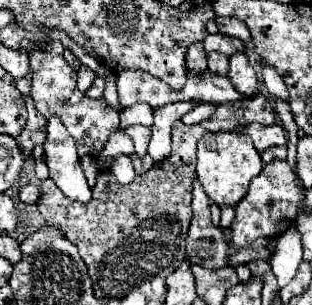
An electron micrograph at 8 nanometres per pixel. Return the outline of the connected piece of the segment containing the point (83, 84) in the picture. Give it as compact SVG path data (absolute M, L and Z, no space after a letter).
M80 65L78 69L78 89L80 91L86 91L96 78L95 73L86 65Z

